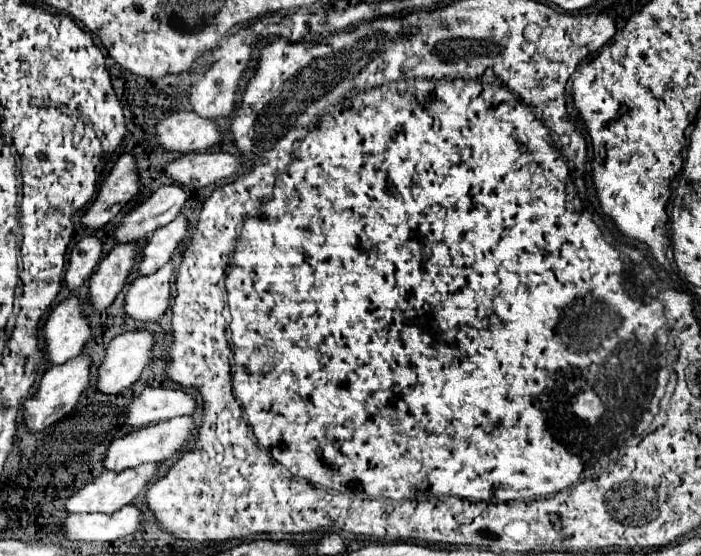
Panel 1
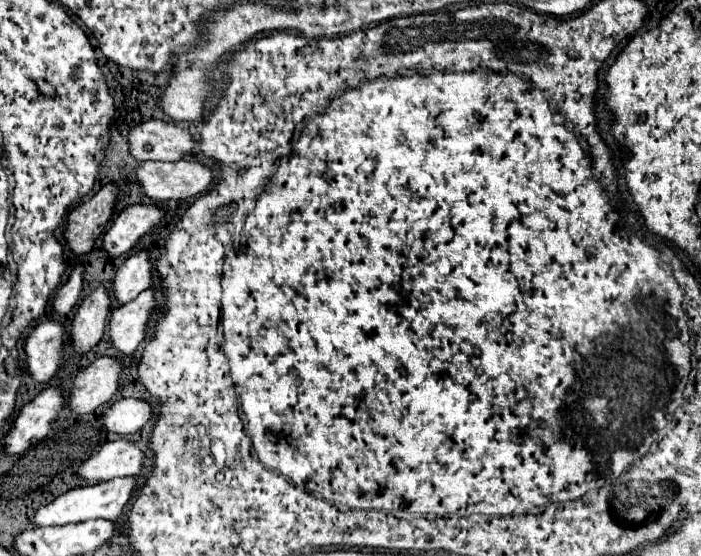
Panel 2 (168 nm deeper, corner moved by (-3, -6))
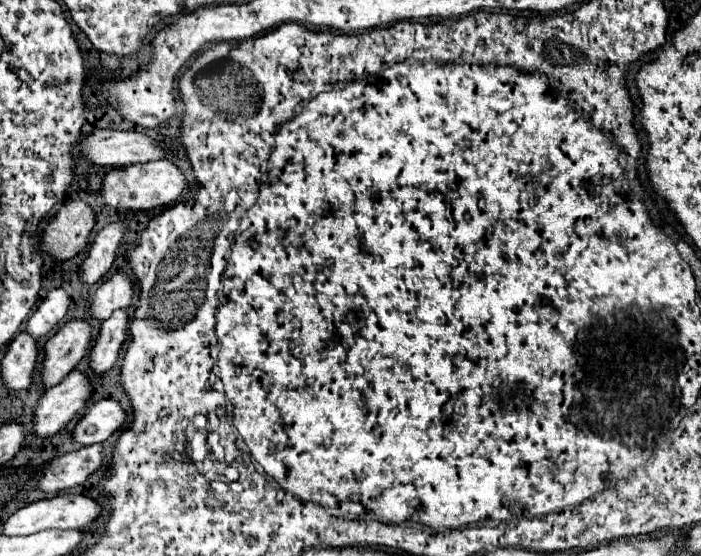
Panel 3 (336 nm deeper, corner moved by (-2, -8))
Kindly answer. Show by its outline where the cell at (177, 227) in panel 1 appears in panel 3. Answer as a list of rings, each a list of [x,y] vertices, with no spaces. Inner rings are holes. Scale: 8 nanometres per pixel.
[[[116,271],[108,281],[104,281],[92,295],[90,317],[108,319],[116,309],[130,307],[134,297],[134,281],[128,273]]]

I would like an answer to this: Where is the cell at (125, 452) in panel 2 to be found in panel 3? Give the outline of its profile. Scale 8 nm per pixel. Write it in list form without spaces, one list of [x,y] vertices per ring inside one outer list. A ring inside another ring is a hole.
[[[102,443],[82,447],[80,451],[68,453],[60,459],[54,459],[46,465],[42,479],[38,483],[44,493],[60,493],[64,489],[72,489],[82,485],[96,469],[102,467]]]

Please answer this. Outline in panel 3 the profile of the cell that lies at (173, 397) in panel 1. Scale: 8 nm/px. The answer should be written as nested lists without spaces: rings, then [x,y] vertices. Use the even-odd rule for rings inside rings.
[[[100,399],[92,403],[80,423],[74,427],[74,439],[82,445],[94,445],[106,441],[110,435],[120,431],[126,423],[126,411],[118,401]]]

